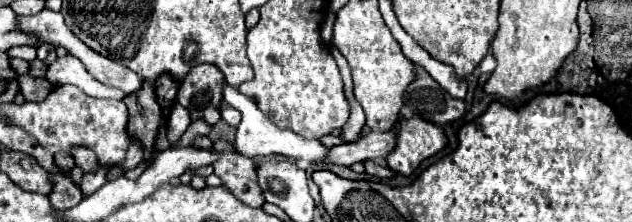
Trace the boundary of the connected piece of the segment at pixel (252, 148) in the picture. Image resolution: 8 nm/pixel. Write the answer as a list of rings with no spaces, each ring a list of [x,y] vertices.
[[[225,83],[225,87],[223,87],[223,101],[227,103],[227,105],[231,105],[231,107],[235,107],[237,111],[241,111],[241,123],[239,123],[239,127],[237,127],[237,137],[235,137],[235,143],[233,143],[233,147],[241,153],[241,155],[247,155],[247,157],[257,157],[257,155],[261,155],[261,157],[265,157],[265,155],[271,155],[271,153],[281,153],[281,155],[287,155],[287,157],[297,157],[297,159],[305,159],[305,161],[309,161],[309,163],[315,163],[315,161],[321,161],[321,159],[325,159],[327,157],[327,147],[323,147],[321,143],[319,143],[319,139],[303,139],[303,137],[299,137],[299,135],[295,135],[293,131],[289,131],[289,129],[277,129],[263,113],[261,113],[261,109],[257,109],[257,105],[249,99],[249,97],[245,97],[245,95],[241,95],[235,87],[229,87],[227,83]]]

